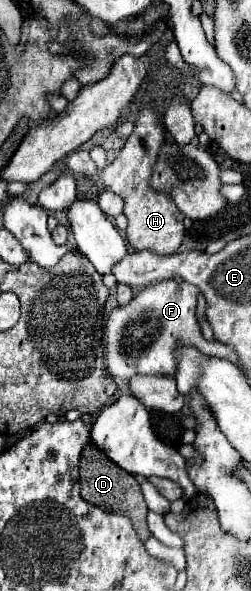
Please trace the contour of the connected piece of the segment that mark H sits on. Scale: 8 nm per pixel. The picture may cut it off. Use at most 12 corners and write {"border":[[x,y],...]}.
{"border":[[154,109],[100,179],[120,195],[134,251],[172,255],[184,215],[148,177],[164,133]]}

